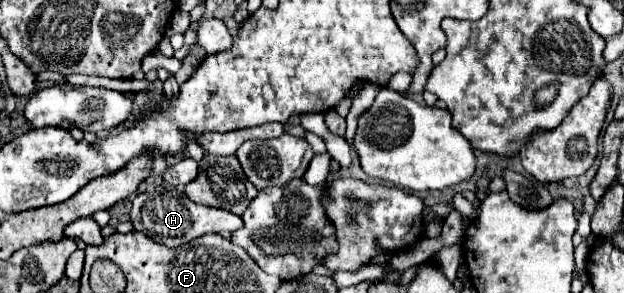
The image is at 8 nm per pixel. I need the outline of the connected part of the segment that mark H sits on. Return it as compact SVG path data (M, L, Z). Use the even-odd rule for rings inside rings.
M160 188L152 194L138 194L132 202L132 212L130 212L134 230L150 236L152 240L166 244L170 248L182 246L198 236L204 236L208 232L216 232L216 234L232 234L234 230L242 228L242 218L228 212L228 210L220 210L220 208L210 208L210 206L200 206L194 204L192 200L188 200L182 192L178 192L176 188Z

